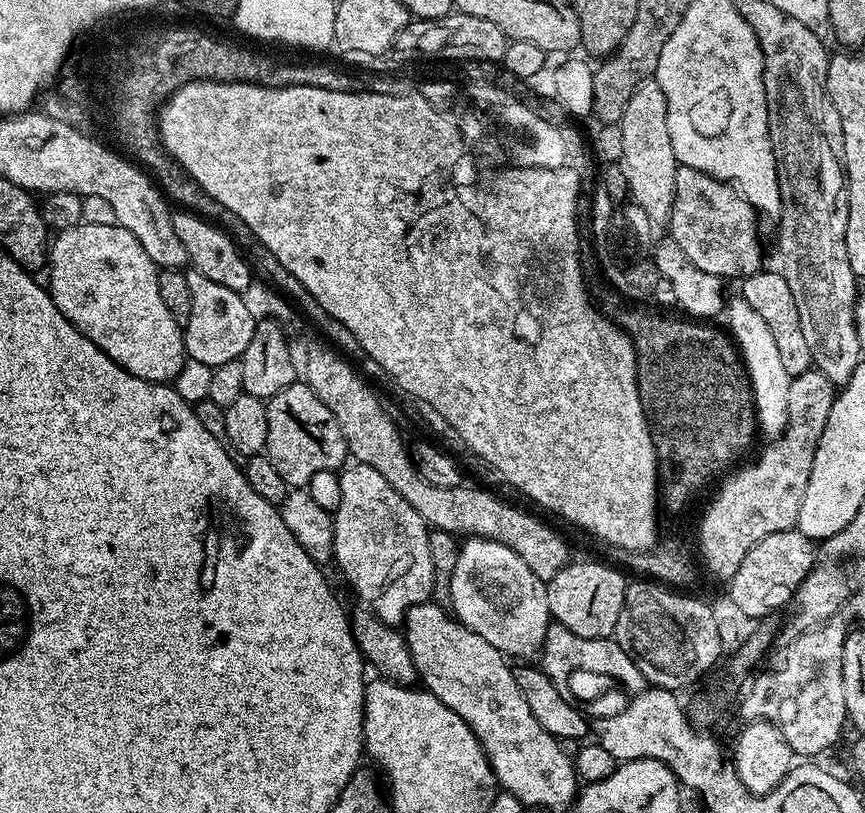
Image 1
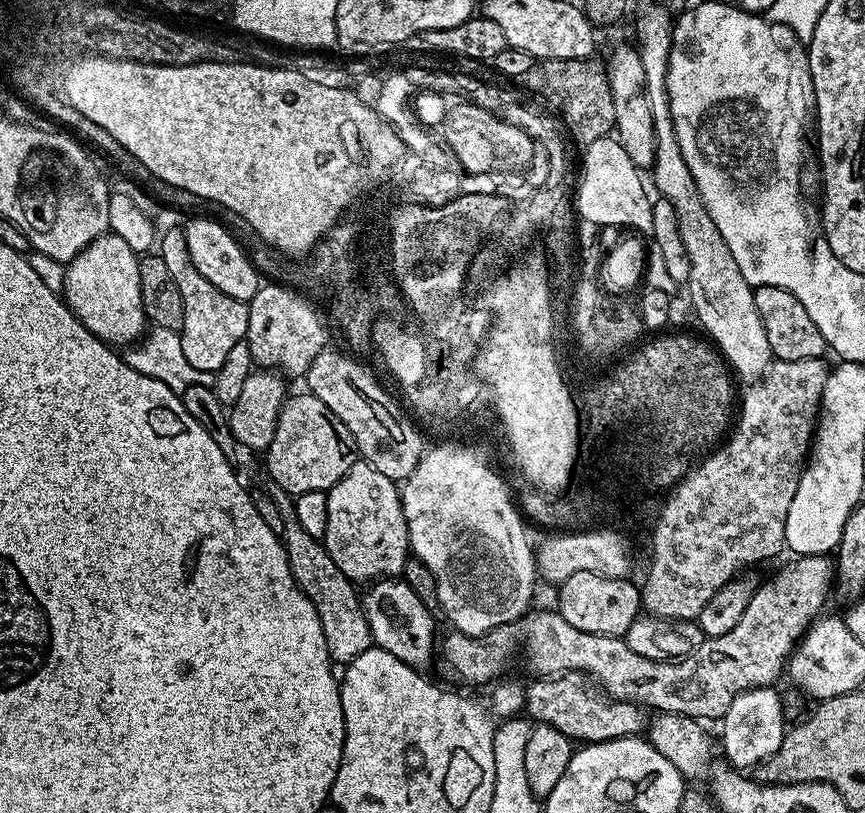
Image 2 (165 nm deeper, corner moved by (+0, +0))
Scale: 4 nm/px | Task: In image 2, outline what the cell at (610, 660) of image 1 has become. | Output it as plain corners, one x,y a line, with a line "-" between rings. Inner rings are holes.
827,555
796,556
773,580
757,587
750,598
750,606
738,618
738,626
721,636
705,639
703,644
683,658
670,660
651,660
642,658
630,650
627,639
606,634
590,634
586,630
578,630
578,626
570,626
566,618
558,610
552,612
536,612
525,615
523,619
498,626
480,636
468,636
464,632
449,631
449,636
442,640
442,656
444,652
444,668
456,680
464,684
491,685
512,664
512,659
520,652
520,647
528,647
528,664
540,678
561,676
564,672
585,672
592,677
609,696
616,700
625,700
638,704
645,710
657,708
660,712
668,712
672,716
691,718
696,722
719,721
730,710
730,702
738,694
750,688
766,688
775,685
779,676
783,677
786,665
793,648
799,644
810,625
816,623
825,611
824,603
828,600
828,592
834,588
834,564

